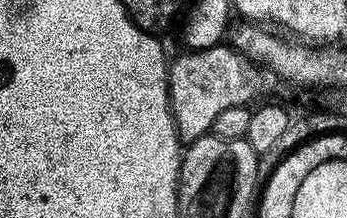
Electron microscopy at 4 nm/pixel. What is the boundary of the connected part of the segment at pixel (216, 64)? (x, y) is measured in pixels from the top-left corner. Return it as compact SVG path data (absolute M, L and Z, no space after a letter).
M217 45L201 51L185 50L184 55L177 59L175 56L171 60L168 69L168 92L176 127L185 144L193 143L209 134L215 119L225 109L234 109L234 105L249 106L253 101L259 100L259 95L264 91L265 72L243 51L232 45L224 46Z

